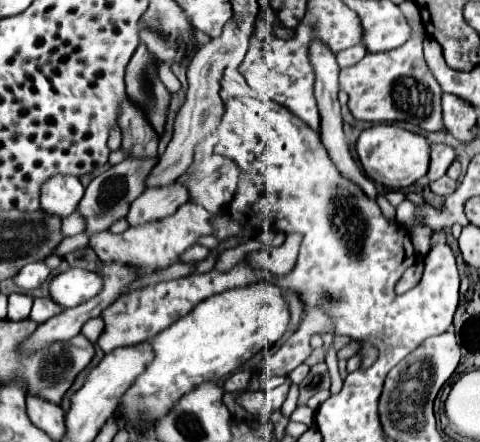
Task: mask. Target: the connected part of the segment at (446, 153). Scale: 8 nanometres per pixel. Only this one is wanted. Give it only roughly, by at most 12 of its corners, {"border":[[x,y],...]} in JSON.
{"border":[[447,144],[431,146],[427,178],[439,180],[455,160]]}

